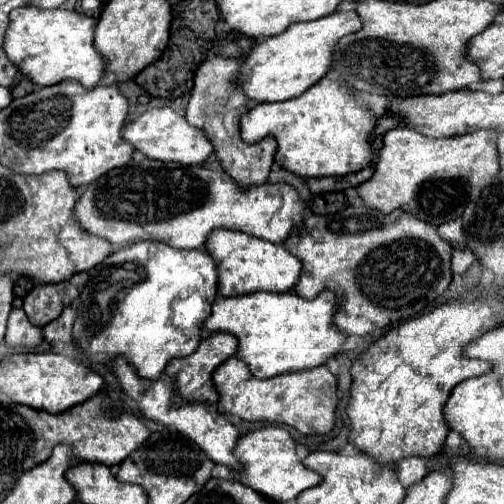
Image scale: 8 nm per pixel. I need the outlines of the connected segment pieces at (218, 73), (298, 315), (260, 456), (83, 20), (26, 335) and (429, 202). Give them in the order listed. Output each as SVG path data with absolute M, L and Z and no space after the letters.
M214 53L214 59L206 59L194 77L194 89L192 97L186 107L186 121L198 129L204 131L208 141L214 145L214 153L222 165L222 169L240 185L240 187L252 187L262 185L268 181L270 167L276 153L276 141L272 137L262 139L260 143L248 145L242 141L238 131L240 117L248 111L248 97L238 89L234 75L240 67L238 59L230 59L226 55Z
M332 291L320 293L316 299L302 299L294 293L250 293L250 295L240 295L240 297L216 297L216 303L212 305L212 315L204 321L202 333L230 333L238 339L238 351L236 357L240 357L250 373L256 379L268 379L276 377L282 373L290 371L302 371L302 369L312 369L318 365L324 365L332 355L340 353L340 347L346 341L346 335L334 329L332 317L336 313L336 295Z
M266 425L260 429L254 429L246 435L242 435L236 441L234 447L234 455L236 461L240 463L238 471L232 471L232 479L234 481L242 481L248 487L252 487L256 493L264 495L270 501L276 503L284 503L290 499L296 499L298 493L314 487L320 483L320 475L306 469L296 453L296 443L290 437L290 433L278 425Z
M36 7L14 9L10 11L10 23L4 33L2 47L22 77L32 79L34 85L48 87L66 79L74 79L86 89L92 89L104 75L104 59L94 47L94 25L96 21L92 17L76 11L42 11Z
M12 309L10 321L8 321L6 345L16 347L16 349L18 347L34 349L40 341L42 341L42 329L34 327L22 309Z
M394 127L390 129L382 139L380 159L376 163L376 171L370 181L358 185L358 195L366 207L378 209L380 213L388 213L392 209L408 211L410 215L416 215L418 219L424 219L426 223L432 223L434 227L458 219L466 205L470 201L476 201L484 187L490 185L492 177L496 177L500 171L498 163L498 149L496 149L496 135L488 129L480 129L468 135L460 137L446 137L446 139L430 139L424 135L418 135L414 129L406 127Z

